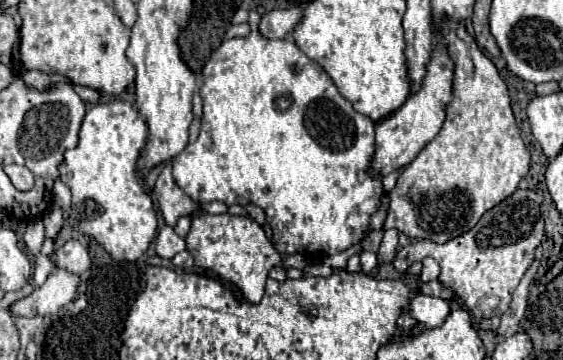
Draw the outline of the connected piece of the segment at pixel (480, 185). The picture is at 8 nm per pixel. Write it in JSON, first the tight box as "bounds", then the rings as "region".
{"bounds":[363,21,529,253],"region":[[[445,21],[443,31],[445,35],[437,35],[437,39],[447,45],[455,61],[453,101],[447,107],[447,119],[433,141],[399,175],[385,225],[380,232],[370,231],[363,238],[364,251],[377,253],[372,244],[379,244],[387,229],[397,229],[409,239],[447,243],[473,229],[485,211],[511,197],[529,171],[529,151],[515,123],[509,91],[495,65],[479,51],[463,25]]]}

